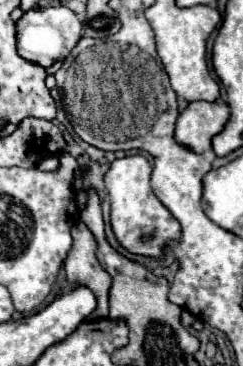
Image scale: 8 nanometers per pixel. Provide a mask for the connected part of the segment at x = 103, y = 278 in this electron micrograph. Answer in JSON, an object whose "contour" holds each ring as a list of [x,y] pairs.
{"contour":[[[77,222],[71,228],[73,234],[73,248],[65,258],[65,272],[71,286],[89,286],[97,296],[97,308],[91,318],[105,318],[109,314],[109,288],[111,276],[103,270],[97,260],[97,240],[85,222]]]}

